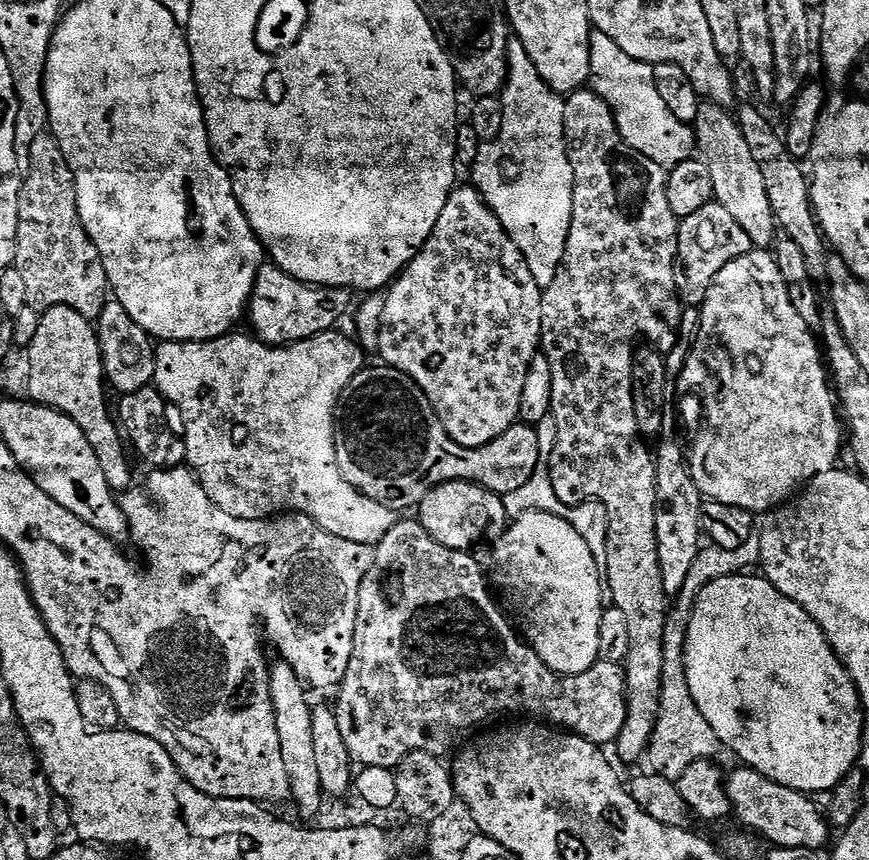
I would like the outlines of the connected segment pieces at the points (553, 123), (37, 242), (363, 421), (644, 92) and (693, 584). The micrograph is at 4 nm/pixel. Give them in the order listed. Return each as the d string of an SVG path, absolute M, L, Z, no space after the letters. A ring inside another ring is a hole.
M513 43L508 53L508 82L502 89L502 130L496 140L479 145L480 153L472 168L471 183L524 255L530 274L534 274L534 282L541 290L554 282L554 274L564 257L572 221L574 170L568 160L568 144L564 140L564 102L565 97L552 91L552 87L540 77L523 44Z
M45 130L34 138L30 146L30 158L26 161L26 175L20 190L20 217L16 231L16 259L14 266L26 281L26 294L34 305L55 306L65 304L93 322L99 320L105 300L109 299L108 275L102 266L102 258L92 239L86 234L80 211L76 205L76 179L68 160L62 154L62 146L51 131Z
M379 367L361 368L359 374L345 386L336 404L338 470L342 470L342 478L346 478L346 482L350 482L350 486L354 486L366 498L391 510L415 509L431 488L452 480L446 476L446 470L454 462L454 452L464 447L443 434L432 436L433 421L424 420L433 415L432 407L426 394L413 384L409 376L396 368Z
M592 32L590 42L592 74L590 88L604 99L616 119L616 129L624 141L634 150L646 154L658 166L670 170L684 160L693 159L697 151L696 133L685 121L679 120L670 112L662 94L658 94L656 79L652 73L653 65L630 58L626 50L618 46L606 34Z
M715 546L701 547L700 551L696 553L694 562L690 566L690 574L686 574L686 582L682 586L680 595L675 597L664 625L664 645L662 646L664 720L660 720L660 736L656 736L656 740L660 740L660 748L664 748L664 752L668 752L668 748L672 748L672 744L676 744L676 748L680 748L680 744L684 744L684 748L692 748L692 740L700 740L700 732L708 732L706 718L702 718L702 714L690 694L684 667L684 647L697 594L722 574L720 556L722 557L721 549Z

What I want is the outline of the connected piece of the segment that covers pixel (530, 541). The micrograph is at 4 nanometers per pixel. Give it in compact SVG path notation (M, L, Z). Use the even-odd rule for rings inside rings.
M525 512L509 523L507 532L495 541L494 548L500 584L509 592L508 600L520 619L519 631L528 647L533 648L538 658L542 658L542 662L560 676L577 676L593 668L600 659L598 630L606 607L606 596L602 591L601 565L594 562L590 546L586 546L582 534L578 534L570 522L549 512Z

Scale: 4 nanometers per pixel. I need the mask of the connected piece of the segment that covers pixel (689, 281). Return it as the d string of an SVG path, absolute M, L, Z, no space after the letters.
M715 202L702 206L694 214L683 217L678 224L678 250L676 251L676 290L681 301L693 306L704 303L712 279L722 266L747 252L753 251L752 239L734 222L726 206Z

